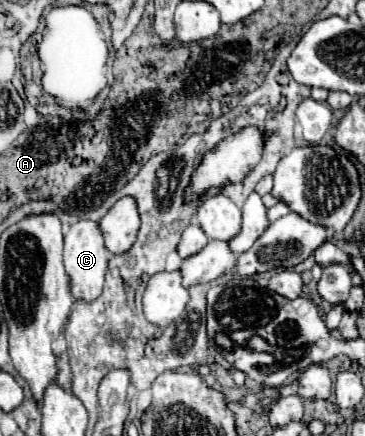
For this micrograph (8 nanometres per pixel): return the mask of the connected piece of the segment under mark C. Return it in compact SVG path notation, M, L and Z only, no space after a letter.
M79 219L65 233L63 259L65 259L65 271L71 277L71 289L73 289L75 299L91 301L91 299L97 299L101 295L105 273L107 273L107 263L111 257L111 251L105 247L103 239L105 237L103 237L103 231L99 229L99 223L89 221L89 219Z

